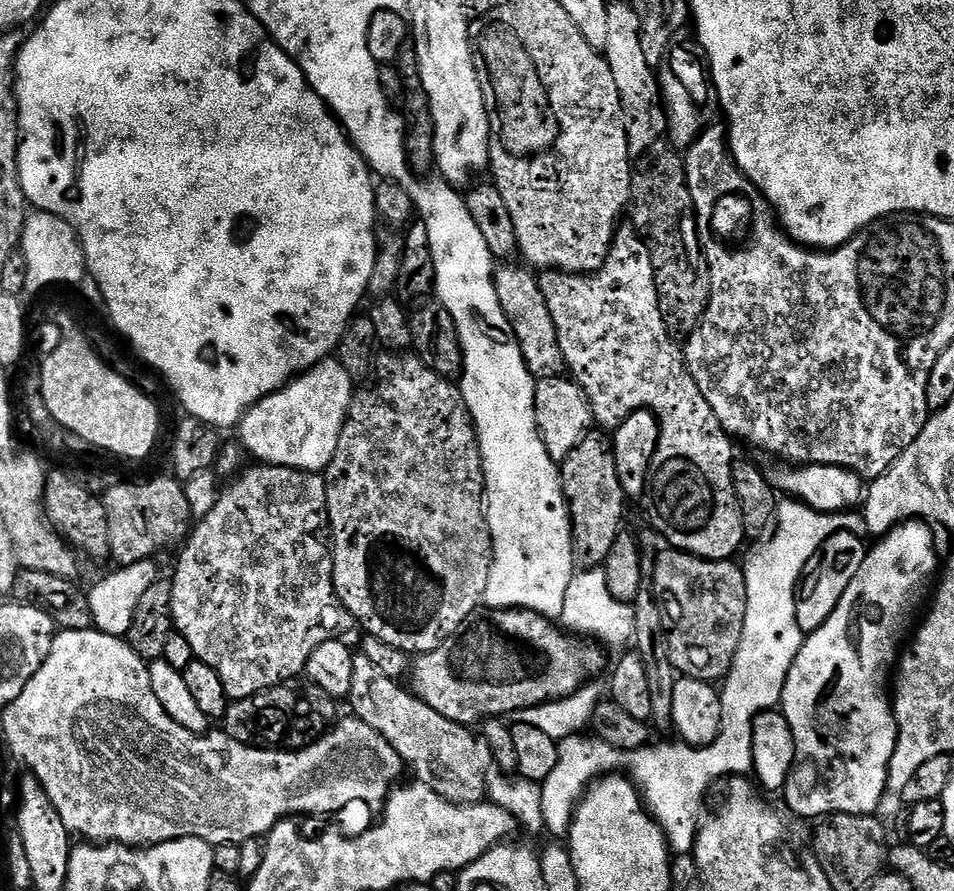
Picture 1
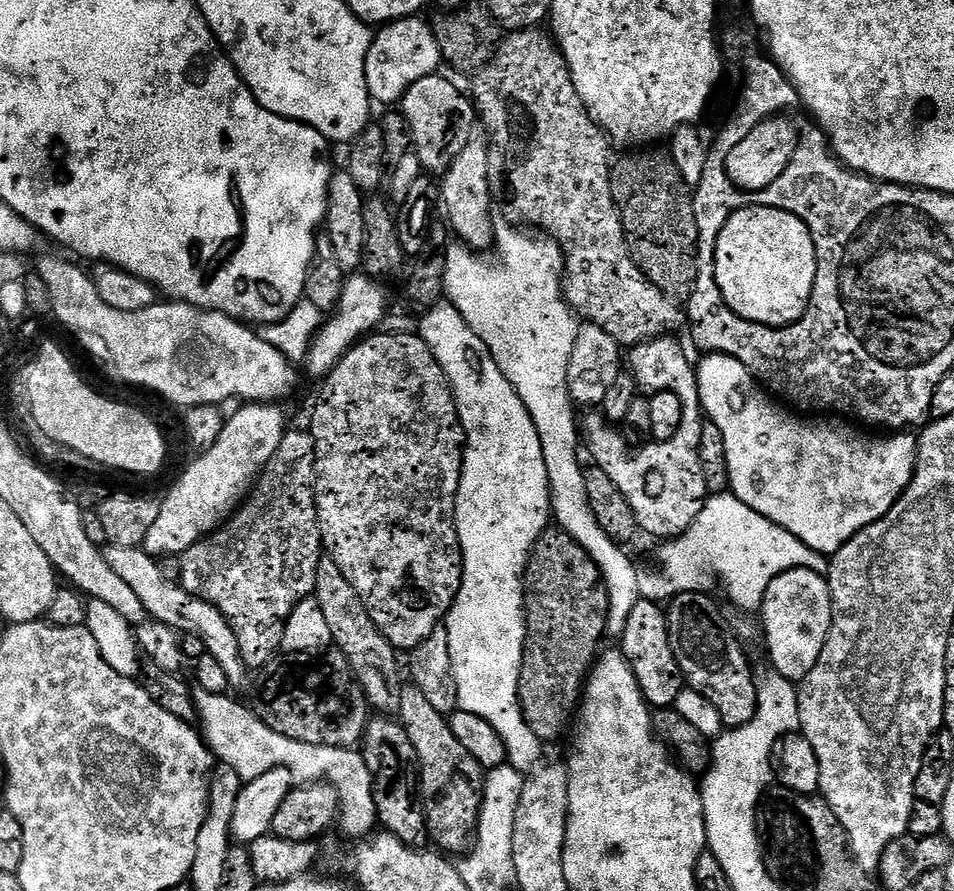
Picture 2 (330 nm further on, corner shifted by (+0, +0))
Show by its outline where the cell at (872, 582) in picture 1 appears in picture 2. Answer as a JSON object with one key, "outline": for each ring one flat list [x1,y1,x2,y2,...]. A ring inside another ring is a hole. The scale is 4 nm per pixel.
{"outline":[[792,568,774,578,763,596,760,620,773,671,795,684,804,680,817,665,833,622,827,577,812,568]]}

